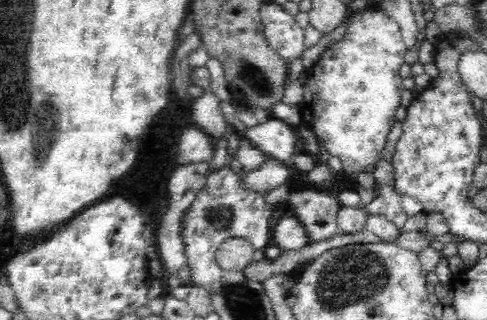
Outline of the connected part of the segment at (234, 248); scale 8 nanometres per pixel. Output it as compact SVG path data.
M228 238L215 252L216 262L222 270L243 271L252 260L256 248L245 239Z

